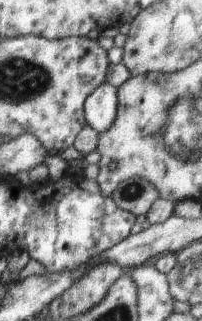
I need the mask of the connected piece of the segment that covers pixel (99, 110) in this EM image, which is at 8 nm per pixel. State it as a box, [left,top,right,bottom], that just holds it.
[85,83,118,134]

